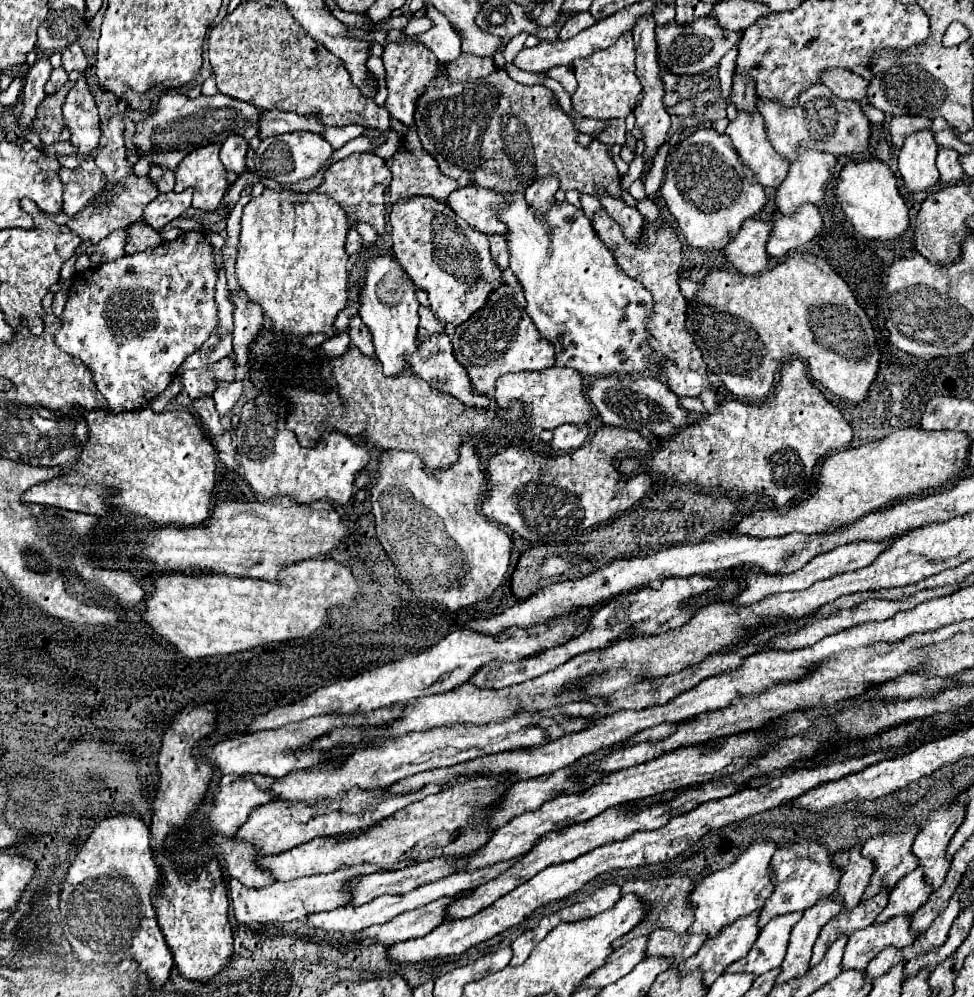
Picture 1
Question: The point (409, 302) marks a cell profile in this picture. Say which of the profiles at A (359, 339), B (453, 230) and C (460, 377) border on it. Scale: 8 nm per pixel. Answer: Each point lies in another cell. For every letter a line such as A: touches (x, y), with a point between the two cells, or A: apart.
A: touches (369, 332)
B: touches (405, 271)
C: touches (410, 355)

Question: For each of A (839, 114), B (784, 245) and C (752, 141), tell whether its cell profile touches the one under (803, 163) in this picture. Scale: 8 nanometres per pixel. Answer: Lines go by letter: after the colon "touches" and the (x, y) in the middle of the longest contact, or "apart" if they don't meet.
A: touches (813, 148)
B: touches (798, 208)
C: touches (786, 175)

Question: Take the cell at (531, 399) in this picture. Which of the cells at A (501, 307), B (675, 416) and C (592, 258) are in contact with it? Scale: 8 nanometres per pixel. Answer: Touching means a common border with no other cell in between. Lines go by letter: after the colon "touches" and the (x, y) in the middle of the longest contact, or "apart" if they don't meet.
A: touches (519, 371)
B: touches (586, 396)
C: touches (569, 367)

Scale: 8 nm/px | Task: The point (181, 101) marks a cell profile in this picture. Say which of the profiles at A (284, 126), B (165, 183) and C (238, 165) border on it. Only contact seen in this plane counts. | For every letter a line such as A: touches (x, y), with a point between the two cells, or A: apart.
A: touches (258, 122)
B: touches (163, 167)
C: touches (236, 135)

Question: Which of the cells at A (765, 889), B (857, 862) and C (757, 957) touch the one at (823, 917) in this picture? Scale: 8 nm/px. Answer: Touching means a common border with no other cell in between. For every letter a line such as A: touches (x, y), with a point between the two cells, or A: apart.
A: apart
B: touches (838, 899)
C: touches (789, 937)

